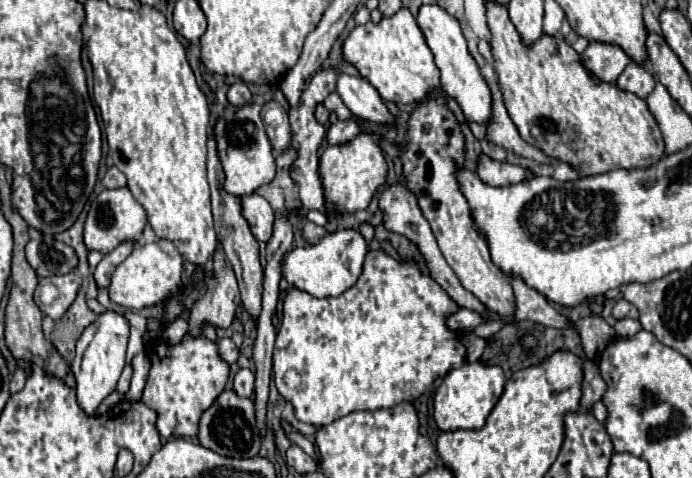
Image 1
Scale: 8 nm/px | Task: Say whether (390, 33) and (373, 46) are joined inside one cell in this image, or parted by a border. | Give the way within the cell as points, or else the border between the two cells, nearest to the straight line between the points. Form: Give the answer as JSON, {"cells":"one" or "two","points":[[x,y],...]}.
{"cells":"one","points":[[385,44]]}

